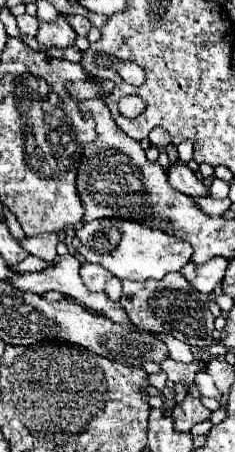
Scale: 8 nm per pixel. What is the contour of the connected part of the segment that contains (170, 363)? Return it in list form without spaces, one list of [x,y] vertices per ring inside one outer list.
[[[166,359],[160,367],[162,367],[162,371],[166,373],[166,377],[168,377],[168,383],[182,383],[184,387],[186,387],[186,397],[190,397],[192,393],[190,393],[190,387],[192,387],[192,383],[194,383],[194,375],[196,375],[196,371],[198,369],[204,369],[204,361],[192,361],[192,363],[178,363],[178,361],[174,361],[174,359]]]

